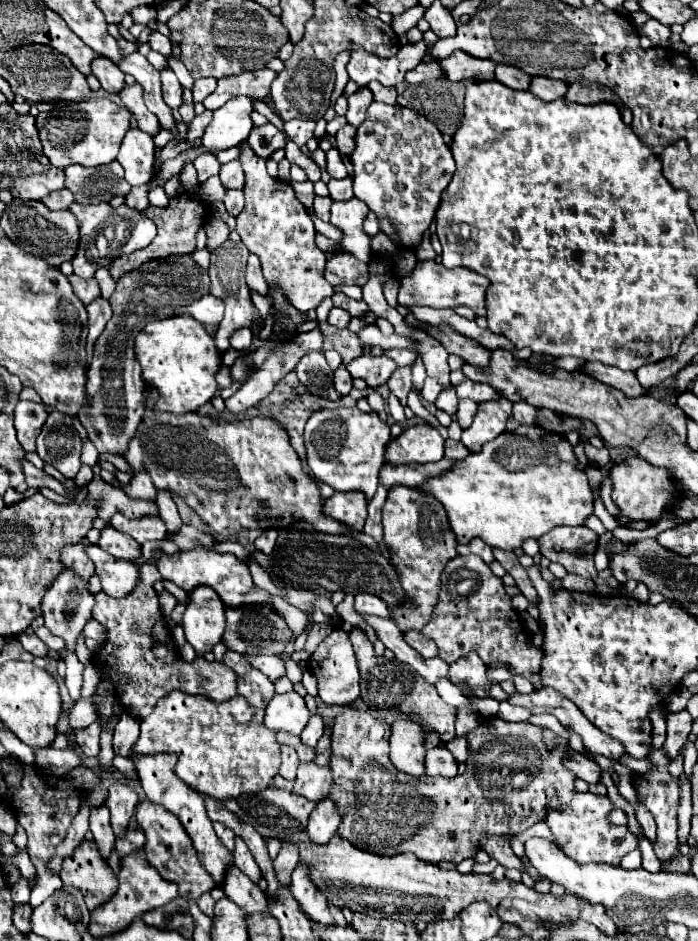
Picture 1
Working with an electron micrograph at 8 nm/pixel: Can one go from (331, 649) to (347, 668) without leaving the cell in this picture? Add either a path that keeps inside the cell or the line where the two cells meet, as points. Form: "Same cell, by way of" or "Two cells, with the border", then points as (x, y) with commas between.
Same cell, by way of (340, 659)

